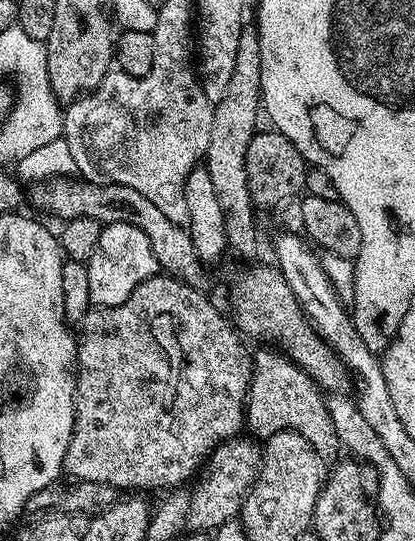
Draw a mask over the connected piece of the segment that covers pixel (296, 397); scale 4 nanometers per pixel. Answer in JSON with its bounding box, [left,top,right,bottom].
[246,347,338,459]

